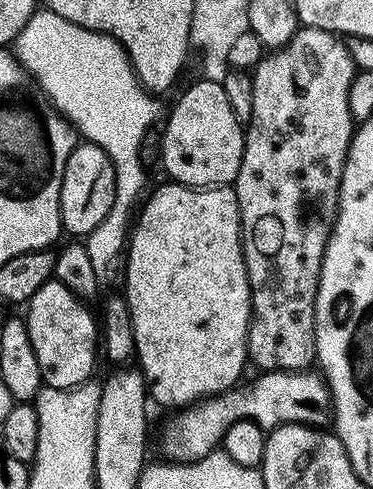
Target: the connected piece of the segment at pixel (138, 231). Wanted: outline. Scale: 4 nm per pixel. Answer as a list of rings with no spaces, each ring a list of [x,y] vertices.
[[[166,182],[151,197],[146,197],[137,219],[129,232],[129,243],[125,249],[125,264],[127,260],[127,305],[129,314],[133,318],[135,331],[135,356],[138,367],[147,379],[147,391],[150,399],[164,404],[171,410],[180,410],[206,397],[216,396],[227,389],[234,388],[240,383],[239,375],[243,367],[248,367],[247,331],[251,321],[251,291],[247,281],[247,267],[243,261],[243,227],[239,224],[239,207],[234,187],[220,186],[217,188],[187,188],[183,184]]]

